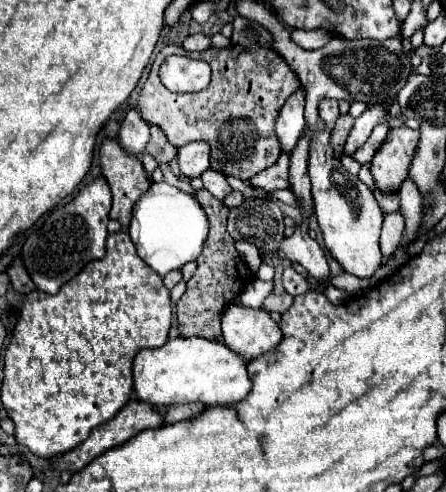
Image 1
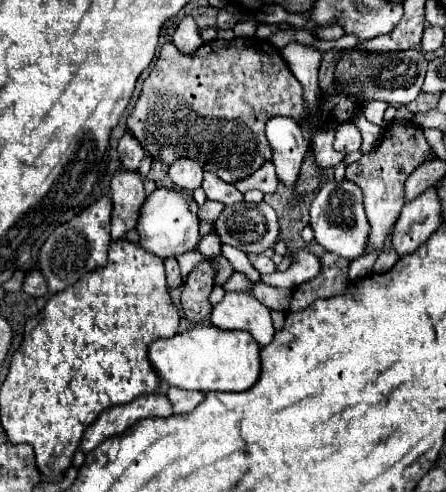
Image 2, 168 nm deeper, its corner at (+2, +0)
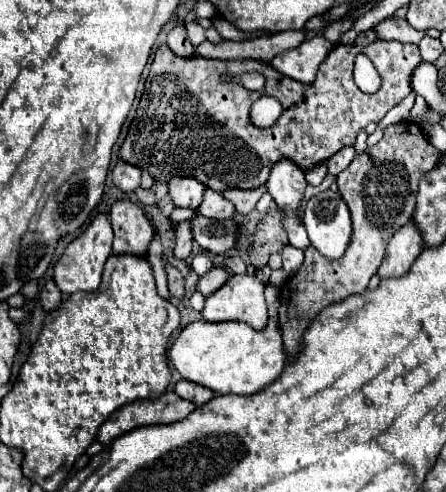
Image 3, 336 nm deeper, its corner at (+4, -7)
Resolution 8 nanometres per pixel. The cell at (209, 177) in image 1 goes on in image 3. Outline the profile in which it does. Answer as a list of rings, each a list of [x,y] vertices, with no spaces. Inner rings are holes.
[[[205,189],[205,195],[203,195],[203,203],[199,205],[199,215],[205,215],[205,217],[211,217],[211,219],[229,219],[233,217],[235,213],[235,207],[233,203],[229,203],[227,199],[223,199],[221,193],[213,191],[213,189]]]

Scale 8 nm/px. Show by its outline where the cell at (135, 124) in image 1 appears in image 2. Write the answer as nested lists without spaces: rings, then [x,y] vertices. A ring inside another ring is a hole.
[[[125,132],[125,136],[119,140],[117,152],[119,152],[119,160],[125,170],[139,172],[139,164],[145,158],[145,152],[143,152],[141,144],[129,132]]]

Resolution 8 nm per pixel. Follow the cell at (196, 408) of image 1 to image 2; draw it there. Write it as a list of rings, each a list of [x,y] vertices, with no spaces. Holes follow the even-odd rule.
[[[169,388],[167,396],[169,396],[171,404],[173,404],[175,414],[187,414],[187,412],[191,412],[205,398],[203,392],[187,392],[183,388]]]

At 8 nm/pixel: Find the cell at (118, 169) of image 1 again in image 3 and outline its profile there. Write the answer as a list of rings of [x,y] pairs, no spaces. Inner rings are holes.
[[[127,199],[117,201],[111,205],[109,213],[113,225],[113,253],[131,253],[131,255],[145,255],[149,241],[153,239],[153,227],[149,225],[143,209]]]

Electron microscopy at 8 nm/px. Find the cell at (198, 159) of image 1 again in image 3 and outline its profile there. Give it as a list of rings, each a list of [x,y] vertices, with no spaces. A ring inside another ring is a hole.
[[[173,177],[169,181],[169,195],[177,207],[197,209],[203,197],[205,185],[191,177]]]

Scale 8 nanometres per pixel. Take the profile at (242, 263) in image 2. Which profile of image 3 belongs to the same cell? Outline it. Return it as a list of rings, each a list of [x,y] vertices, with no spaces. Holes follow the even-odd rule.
[[[231,275],[221,291],[207,297],[203,317],[211,323],[241,321],[251,325],[255,331],[263,331],[269,319],[263,281],[255,275]]]

